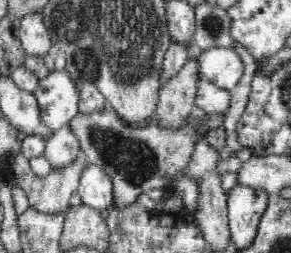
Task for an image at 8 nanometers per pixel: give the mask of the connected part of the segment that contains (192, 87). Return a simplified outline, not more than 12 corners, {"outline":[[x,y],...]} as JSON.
{"outline":[[189,58],[163,83],[154,119],[187,127],[195,107],[198,59]]}

